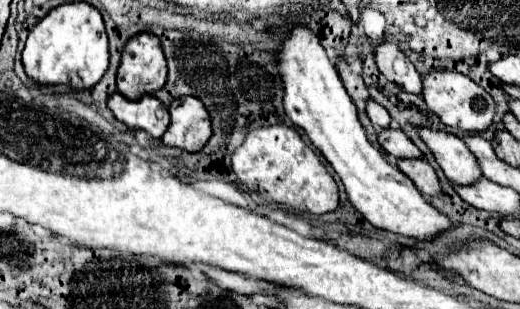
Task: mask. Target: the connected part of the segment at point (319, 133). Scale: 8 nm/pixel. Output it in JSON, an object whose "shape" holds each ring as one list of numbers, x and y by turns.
{"shape":[[295,25,275,53,277,71,283,79,283,107,287,117,301,127,311,143,323,153,333,171,341,177,349,201,371,225,419,241,433,241,455,227,447,215,423,199,409,177,389,165,381,151,367,141,357,119,357,109,351,103,335,65,329,61,319,37,309,27]]}

